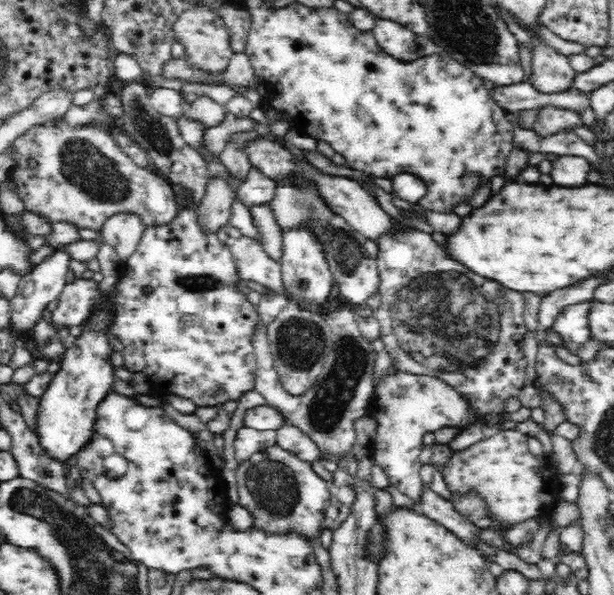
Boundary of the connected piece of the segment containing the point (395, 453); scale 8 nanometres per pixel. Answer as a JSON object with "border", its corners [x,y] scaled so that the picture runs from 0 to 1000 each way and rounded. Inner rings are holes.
{"border":[[[642,618],[635,629],[611,652],[607,671],[611,686],[603,694],[614,708],[614,731],[607,746],[611,780],[619,782],[632,798],[635,813],[660,830],[676,854],[687,850],[691,824],[699,820],[687,810],[682,765],[689,755],[689,731],[720,718],[749,718],[762,706],[759,674],[746,659],[713,634],[651,625]]]}

